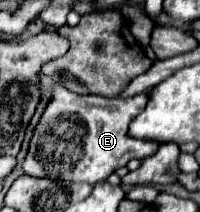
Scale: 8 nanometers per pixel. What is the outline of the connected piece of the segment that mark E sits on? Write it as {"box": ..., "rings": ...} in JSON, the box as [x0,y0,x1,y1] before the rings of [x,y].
{"box":[23,86,159,184],"rings":[[[57,86],[53,100],[49,102],[39,126],[35,128],[23,170],[29,176],[53,178],[53,180],[75,180],[97,184],[107,180],[117,168],[129,160],[143,160],[159,148],[155,140],[135,140],[129,136],[131,120],[147,106],[149,92],[141,92],[133,98],[103,98],[103,96],[81,96]]]}

